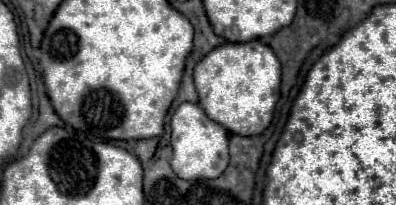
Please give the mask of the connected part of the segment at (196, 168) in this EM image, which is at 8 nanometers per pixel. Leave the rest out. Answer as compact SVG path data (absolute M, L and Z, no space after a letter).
M182 103L172 115L172 169L180 179L216 179L228 165L228 137L230 133L216 121L208 119L204 109L196 103Z

